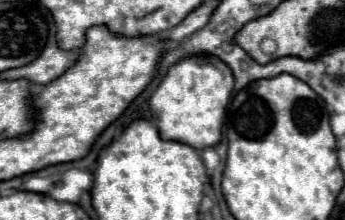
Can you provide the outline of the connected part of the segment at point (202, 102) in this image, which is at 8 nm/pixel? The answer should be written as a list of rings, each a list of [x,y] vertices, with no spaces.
[[[186,56],[178,60],[150,96],[150,112],[160,136],[164,140],[184,142],[196,150],[218,144],[232,88],[232,70],[218,58]]]

